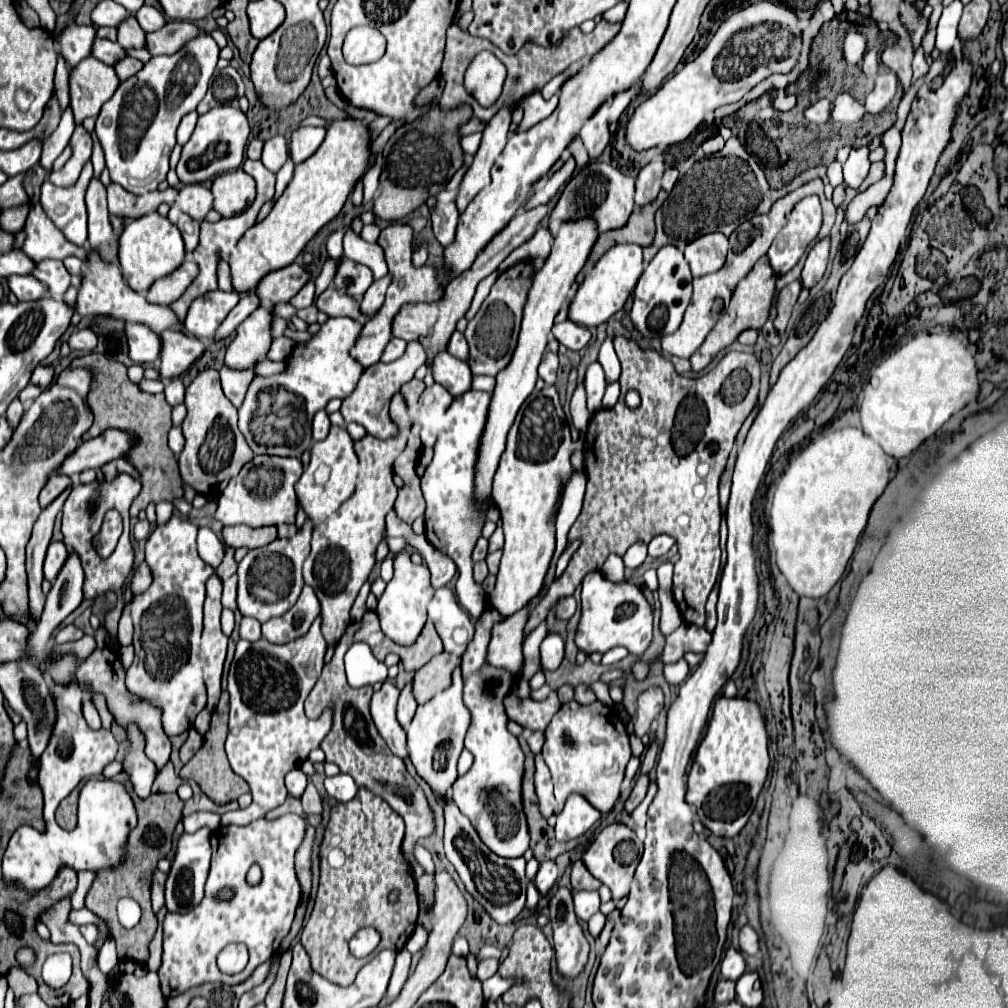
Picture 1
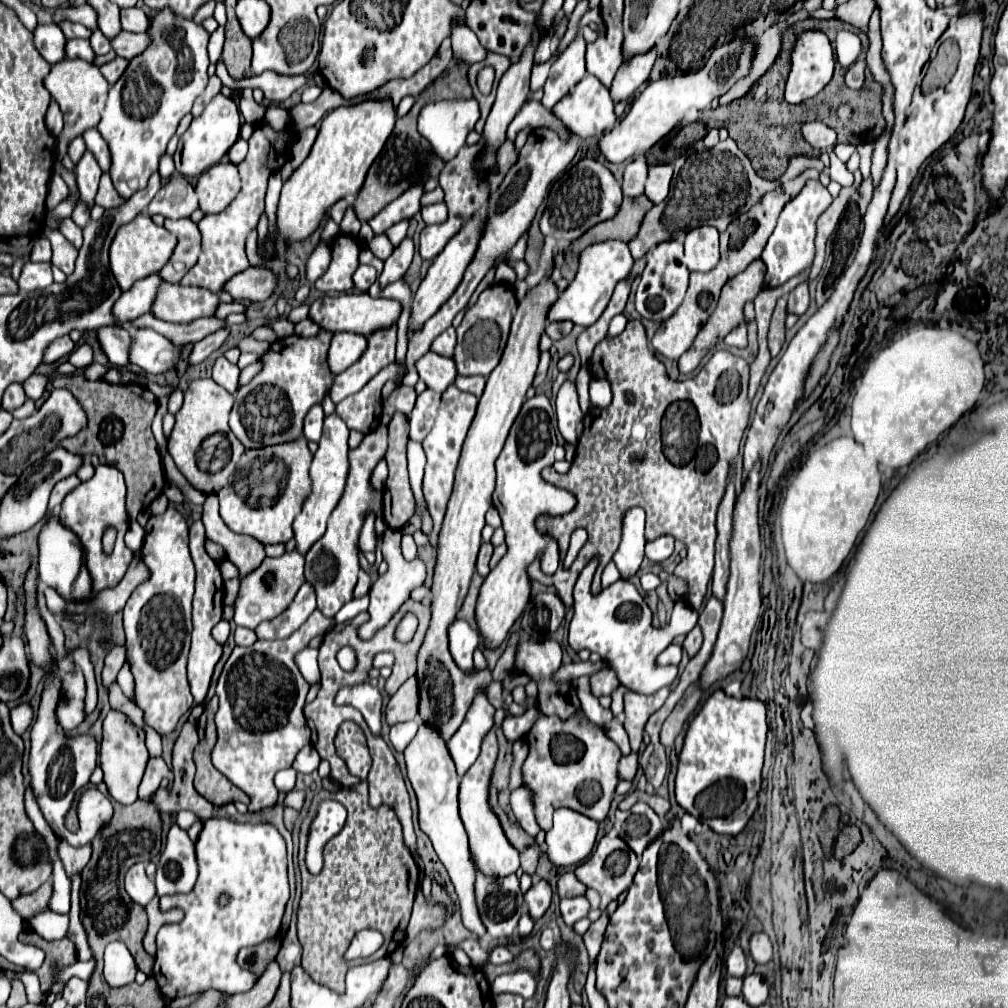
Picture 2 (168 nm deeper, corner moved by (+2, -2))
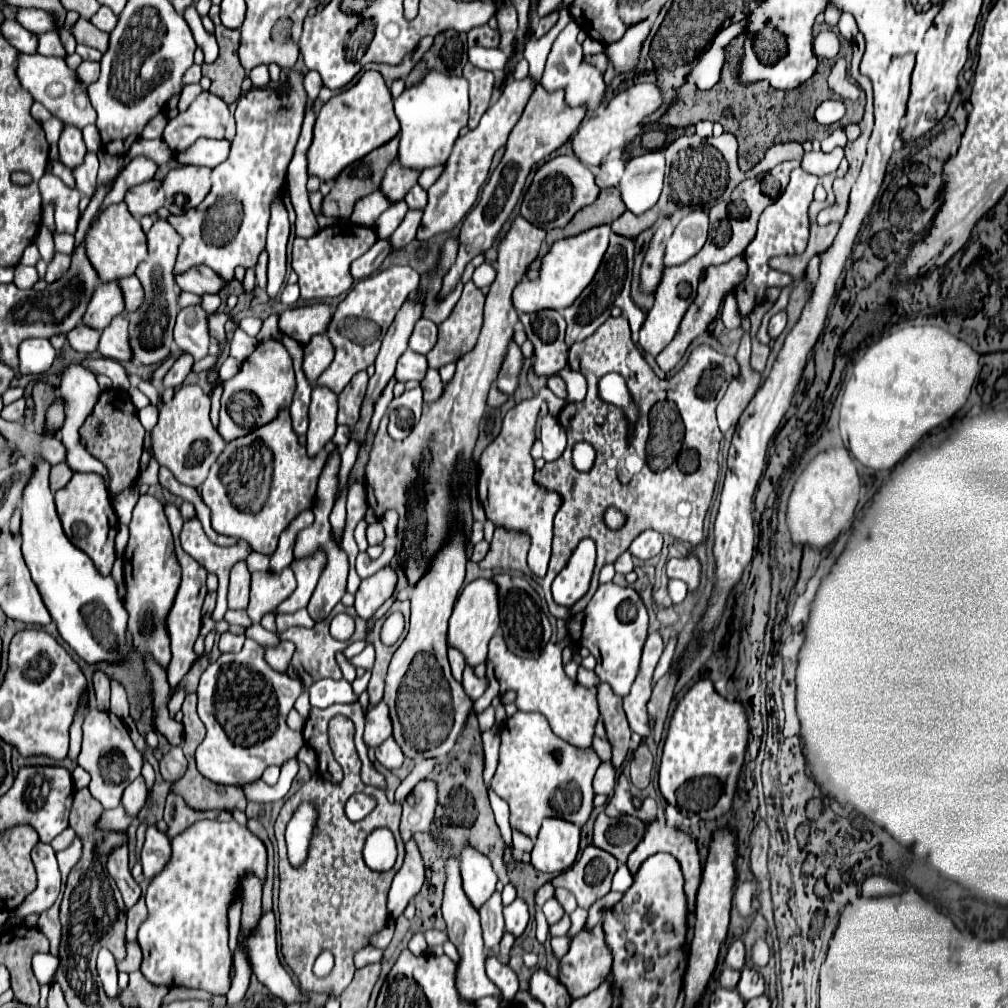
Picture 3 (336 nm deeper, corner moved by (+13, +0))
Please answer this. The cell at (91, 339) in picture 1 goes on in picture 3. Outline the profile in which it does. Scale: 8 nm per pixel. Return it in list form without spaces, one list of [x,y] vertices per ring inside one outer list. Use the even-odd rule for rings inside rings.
[[[27,338],[19,346],[19,372],[21,374],[43,374],[51,368],[55,350],[47,338]]]

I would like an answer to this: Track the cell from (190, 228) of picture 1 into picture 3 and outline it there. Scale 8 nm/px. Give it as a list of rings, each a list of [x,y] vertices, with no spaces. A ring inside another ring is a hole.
[[[157,218],[153,228],[147,232],[147,246],[149,246],[147,260],[141,262],[141,266],[137,266],[135,270],[135,276],[139,278],[145,290],[145,302],[141,310],[133,310],[133,312],[125,310],[123,316],[129,322],[129,346],[133,350],[131,360],[143,366],[155,366],[163,362],[173,348],[173,326],[175,326],[175,316],[179,312],[177,308],[179,286],[173,280],[173,266],[177,258],[179,236],[165,218]]]

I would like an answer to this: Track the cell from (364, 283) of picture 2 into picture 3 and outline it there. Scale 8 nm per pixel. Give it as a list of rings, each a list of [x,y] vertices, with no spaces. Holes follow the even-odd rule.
[[[379,238],[371,250],[367,250],[361,258],[357,258],[353,264],[351,264],[351,274],[355,280],[363,280],[367,276],[371,276],[373,272],[379,270],[381,262],[385,260],[385,256],[391,252],[391,242],[389,238]]]

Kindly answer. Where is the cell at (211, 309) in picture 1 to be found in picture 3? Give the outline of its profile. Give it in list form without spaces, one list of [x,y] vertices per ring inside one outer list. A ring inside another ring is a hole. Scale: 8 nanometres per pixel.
[[[129,276],[129,278],[119,278],[117,284],[121,286],[121,294],[125,294],[125,308],[137,310],[143,302],[143,290],[139,280],[135,276]]]

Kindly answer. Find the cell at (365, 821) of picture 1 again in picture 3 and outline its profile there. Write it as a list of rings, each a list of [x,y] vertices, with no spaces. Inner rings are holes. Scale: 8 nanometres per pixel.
[[[335,716],[329,722],[329,742],[335,754],[335,760],[341,764],[345,778],[341,784],[329,782],[307,782],[303,784],[281,808],[275,820],[275,838],[279,846],[279,936],[281,936],[281,954],[287,966],[297,976],[303,990],[333,992],[341,994],[349,986],[355,974],[353,954],[367,946],[371,934],[379,932],[389,914],[387,914],[387,892],[393,882],[395,872],[401,868],[405,857],[405,844],[400,836],[399,826],[401,806],[391,804],[385,796],[385,790],[377,786],[367,786],[361,782],[361,760],[353,746],[353,722],[345,716]],[[353,792],[371,794],[377,798],[377,808],[361,822],[351,822],[345,816],[345,802]],[[301,802],[311,802],[317,808],[317,824],[309,842],[307,860],[301,866],[291,866],[285,850],[285,828],[291,816],[295,814]],[[387,826],[395,837],[397,847],[396,862],[389,872],[373,872],[363,862],[363,844],[365,838],[377,828]],[[337,858],[341,866],[337,868]],[[327,950],[335,958],[335,966],[325,978],[313,974],[313,962],[317,956]]]

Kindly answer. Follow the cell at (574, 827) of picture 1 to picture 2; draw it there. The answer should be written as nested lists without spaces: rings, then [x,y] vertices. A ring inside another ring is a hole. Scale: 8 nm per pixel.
[[[570,808],[554,810],[554,826],[546,832],[546,852],[554,866],[582,862],[596,842],[598,822]]]

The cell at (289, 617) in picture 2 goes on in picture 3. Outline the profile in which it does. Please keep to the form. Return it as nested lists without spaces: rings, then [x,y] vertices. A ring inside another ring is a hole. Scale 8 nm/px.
[[[319,548],[313,556],[305,556],[301,560],[291,562],[291,570],[297,578],[295,592],[279,604],[277,612],[297,612],[309,604],[309,598],[319,582],[319,576],[327,564],[327,554]]]

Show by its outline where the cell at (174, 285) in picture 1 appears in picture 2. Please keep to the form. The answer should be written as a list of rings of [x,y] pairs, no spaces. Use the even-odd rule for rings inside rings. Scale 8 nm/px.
[[[152,274],[144,280],[138,280],[128,292],[124,292],[118,302],[114,304],[114,316],[118,318],[120,326],[126,326],[130,320],[150,312],[152,300],[156,300],[156,292],[160,290],[160,280],[158,274]]]

